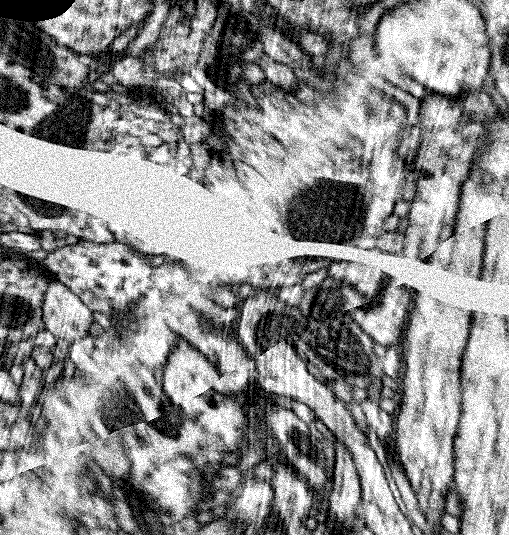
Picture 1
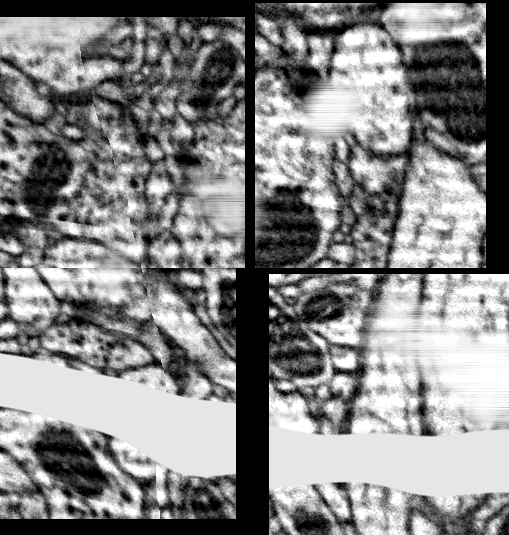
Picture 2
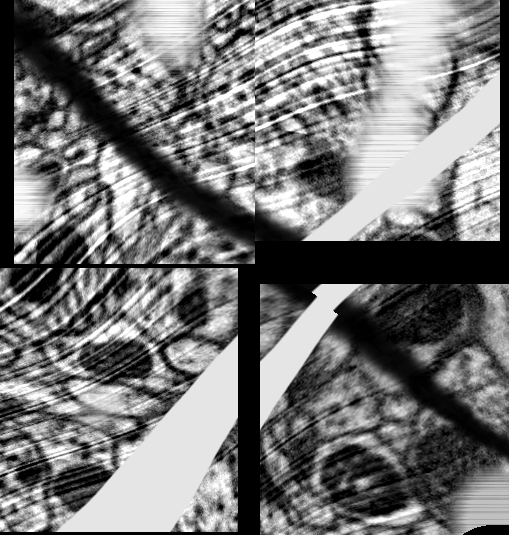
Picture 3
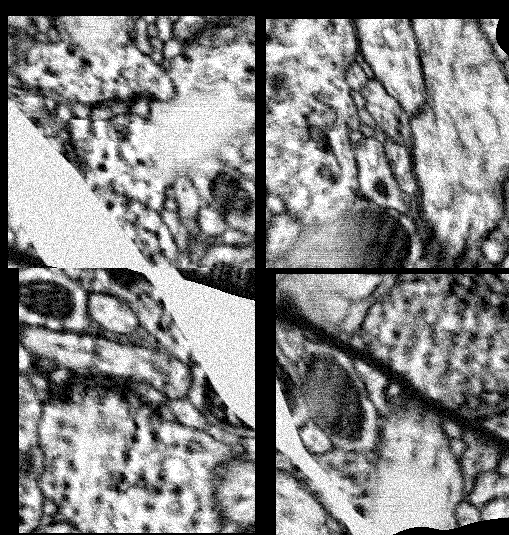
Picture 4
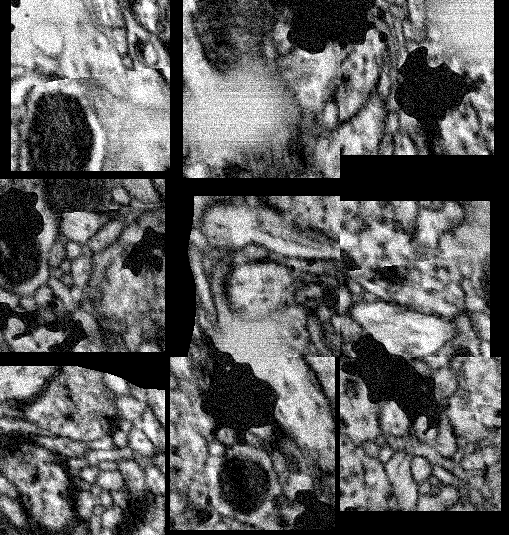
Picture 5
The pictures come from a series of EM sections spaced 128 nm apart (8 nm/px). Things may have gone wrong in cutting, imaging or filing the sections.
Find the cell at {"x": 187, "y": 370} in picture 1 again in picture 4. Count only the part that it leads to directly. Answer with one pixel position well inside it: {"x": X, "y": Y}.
{"x": 109, "y": 313}

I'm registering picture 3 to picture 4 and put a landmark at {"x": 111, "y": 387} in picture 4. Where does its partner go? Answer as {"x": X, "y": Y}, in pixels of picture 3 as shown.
{"x": 233, "y": 467}

